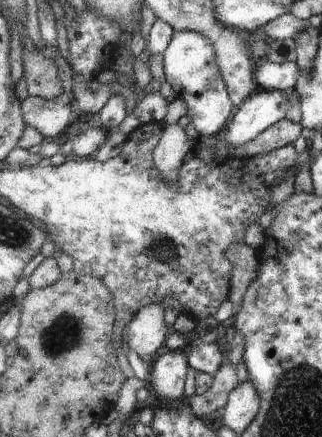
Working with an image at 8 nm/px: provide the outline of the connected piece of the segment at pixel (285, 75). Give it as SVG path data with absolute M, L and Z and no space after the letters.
M261 60L254 70L257 89L292 91L298 83L299 68L296 62L275 63Z

